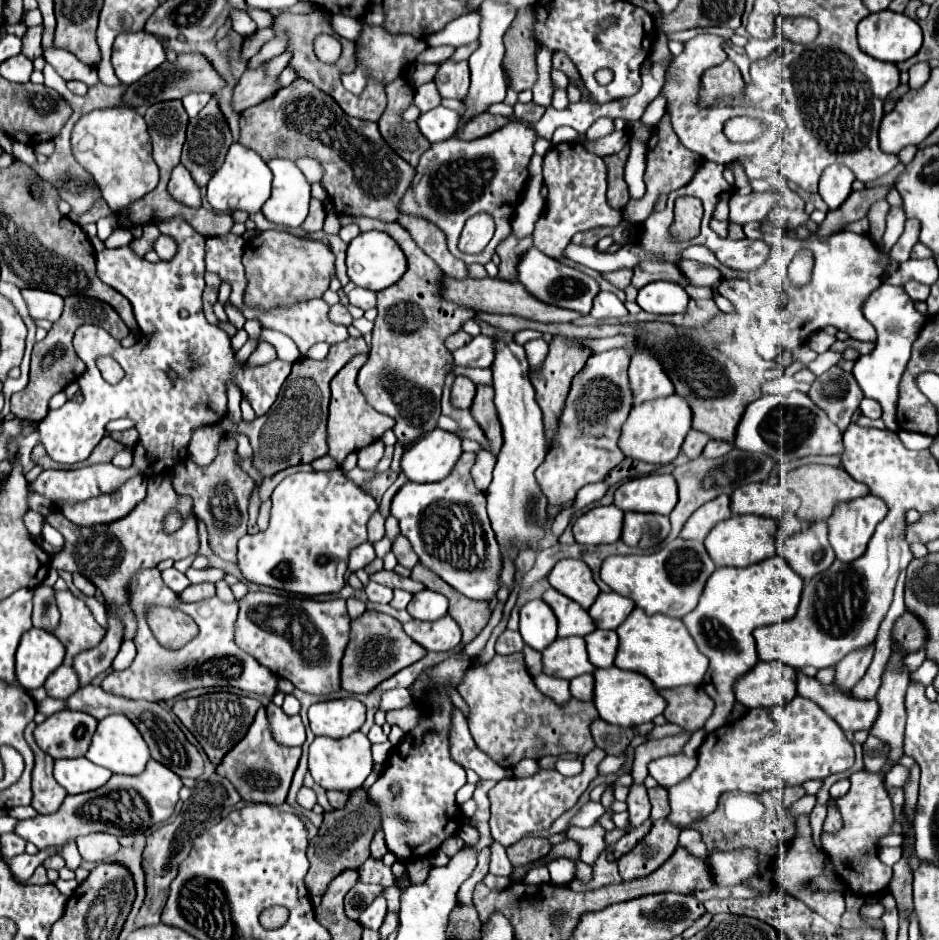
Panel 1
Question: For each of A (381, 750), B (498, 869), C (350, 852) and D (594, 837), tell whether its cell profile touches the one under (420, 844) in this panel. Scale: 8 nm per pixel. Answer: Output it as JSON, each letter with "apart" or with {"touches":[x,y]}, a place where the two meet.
{"A":{"touches":[388,757]},"B":"apart","C":{"touches":[378,806]},"D":"apart"}

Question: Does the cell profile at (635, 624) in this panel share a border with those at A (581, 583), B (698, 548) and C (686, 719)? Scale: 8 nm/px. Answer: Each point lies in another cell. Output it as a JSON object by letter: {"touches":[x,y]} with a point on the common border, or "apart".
{"A":"apart","B":{"touches":[657,612]},"C":{"touches":[680,685]}}

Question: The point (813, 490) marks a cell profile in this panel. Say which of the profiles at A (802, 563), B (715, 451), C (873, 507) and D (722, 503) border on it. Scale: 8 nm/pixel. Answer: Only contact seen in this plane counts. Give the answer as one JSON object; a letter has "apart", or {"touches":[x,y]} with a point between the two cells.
{"A":{"touches":[818,521]},"B":"apart","C":{"touches":[846,501]},"D":"apart"}

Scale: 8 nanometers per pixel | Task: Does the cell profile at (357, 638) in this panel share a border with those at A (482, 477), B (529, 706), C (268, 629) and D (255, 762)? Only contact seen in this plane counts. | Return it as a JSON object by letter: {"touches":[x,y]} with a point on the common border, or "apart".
{"A":"apart","B":"apart","C":{"touches":[343,654]},"D":"apart"}

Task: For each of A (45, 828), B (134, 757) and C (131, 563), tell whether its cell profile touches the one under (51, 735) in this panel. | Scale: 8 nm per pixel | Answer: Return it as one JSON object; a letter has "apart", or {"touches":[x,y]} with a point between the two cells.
{"A":"apart","B":{"touches":[91,738]},"C":"apart"}

